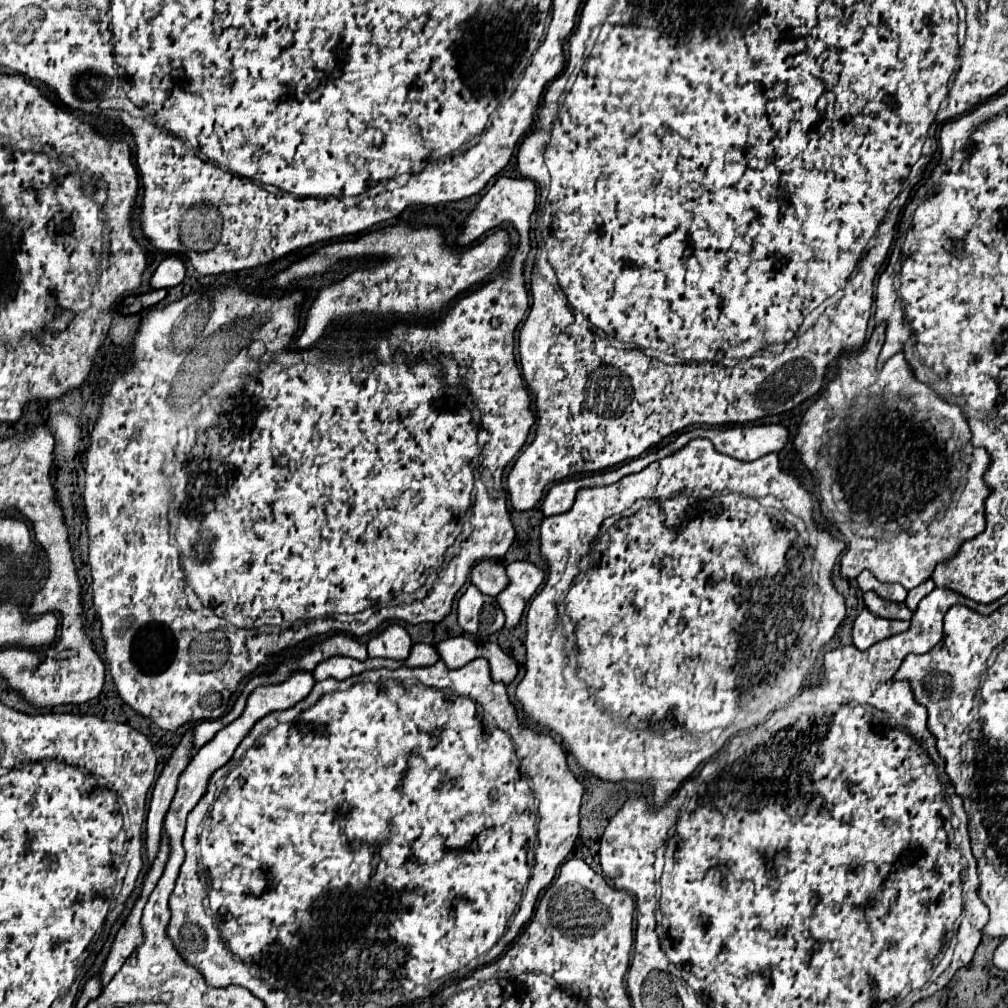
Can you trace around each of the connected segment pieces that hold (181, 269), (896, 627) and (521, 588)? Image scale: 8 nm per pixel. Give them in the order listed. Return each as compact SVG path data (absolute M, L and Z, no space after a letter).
M169 255L165 261L161 261L161 265L155 269L155 273L151 275L151 289L171 289L175 285L179 285L185 277L185 265L183 259L177 255Z
M863 609L861 615L855 619L853 623L853 645L859 651L869 649L873 643L891 637L895 633L907 631L909 629L909 621L893 621L893 619L883 619L883 617L875 617L871 611Z
M519 561L519 563L507 565L507 575L509 575L511 583L509 583L507 591L497 595L497 601L499 601L499 605L507 617L505 627L511 629L519 623L527 601L533 597L533 593L541 585L545 573L533 563Z

